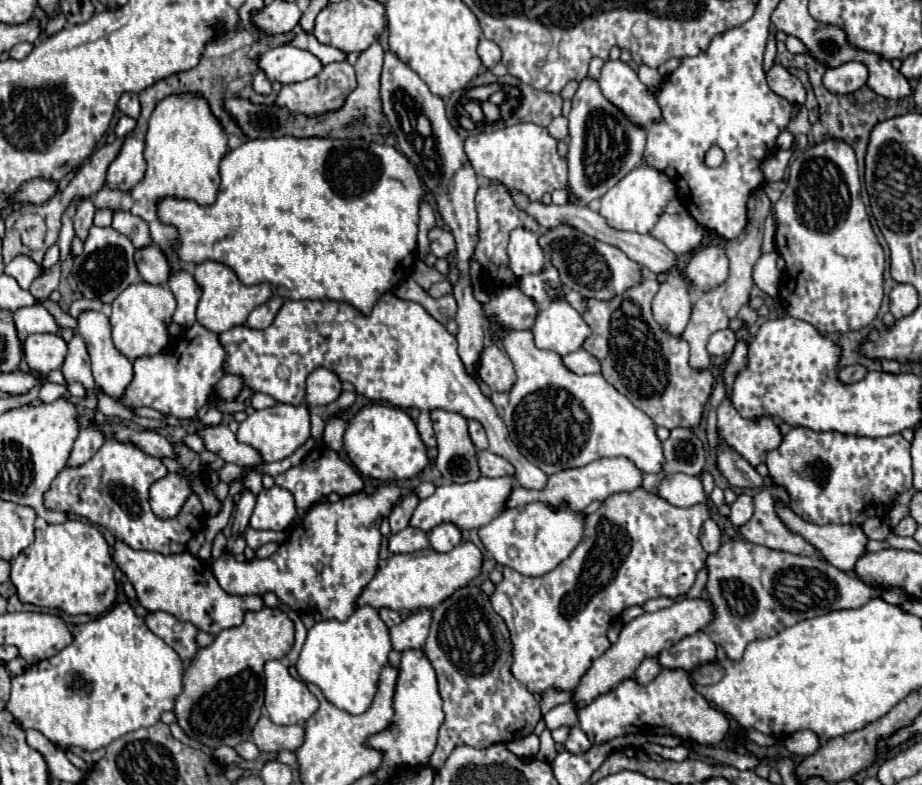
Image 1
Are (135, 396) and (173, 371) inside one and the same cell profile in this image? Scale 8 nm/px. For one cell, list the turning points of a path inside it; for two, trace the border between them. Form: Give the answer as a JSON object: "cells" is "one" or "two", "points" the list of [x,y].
{"cells":"one","points":[[135,395]]}

